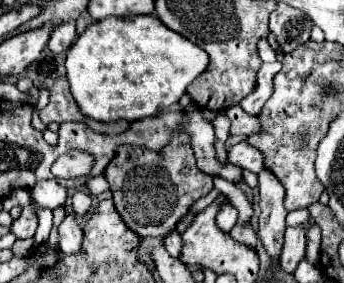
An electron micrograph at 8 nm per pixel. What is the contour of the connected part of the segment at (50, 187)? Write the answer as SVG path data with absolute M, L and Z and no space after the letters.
M39 181L39 185L35 185L31 191L31 199L45 209L57 209L59 205L65 203L67 199L67 189L61 187L57 181Z

